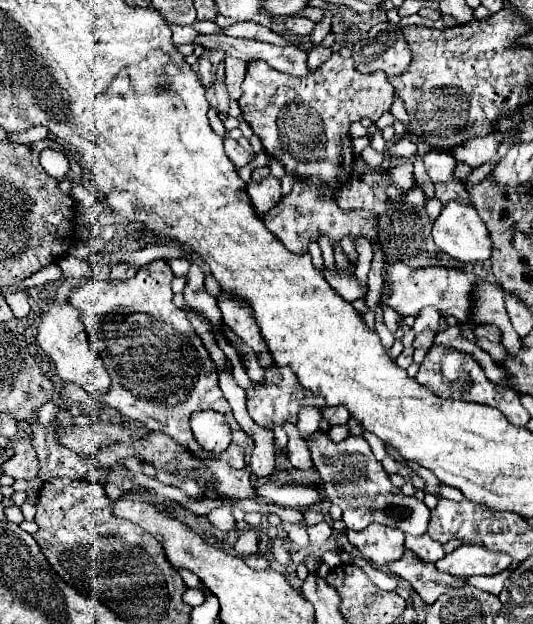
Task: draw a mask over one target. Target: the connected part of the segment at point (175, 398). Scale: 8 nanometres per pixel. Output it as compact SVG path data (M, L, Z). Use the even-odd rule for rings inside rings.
M151 261L143 265L131 279L90 280L71 291L68 302L70 298L71 305L83 309L83 324L89 339L101 337L101 341L97 341L97 353L111 377L111 385L103 395L103 403L117 409L125 417L147 423L149 429L167 433L169 437L179 441L179 445L195 454L198 454L198 444L189 427L191 413L213 409L227 417L227 423L233 429L233 441L227 451L219 453L219 457L227 459L229 463L235 461L235 469L243 469L251 459L255 443L233 419L231 407L219 387L217 365L209 357L209 351L205 349L201 337L195 333L185 313L173 305L173 277L175 275L169 269L167 261ZM107 315L123 315L115 321L135 323L127 323L127 331L109 335L105 329L101 329L101 321L96 321L96 316Z

